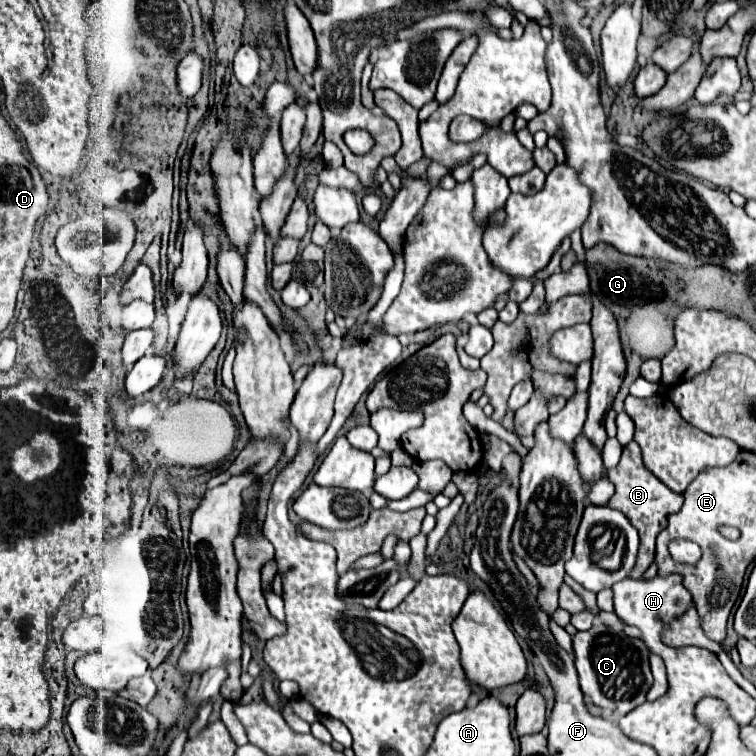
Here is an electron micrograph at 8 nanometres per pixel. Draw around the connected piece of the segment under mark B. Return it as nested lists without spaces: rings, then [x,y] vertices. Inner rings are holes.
[[[634,440],[628,446],[624,446],[620,462],[616,464],[616,468],[608,468],[606,476],[616,486],[616,494],[610,498],[608,506],[624,512],[626,518],[634,524],[634,528],[638,528],[638,534],[640,534],[640,552],[638,552],[636,566],[634,566],[634,570],[630,574],[630,578],[638,578],[648,570],[648,566],[654,560],[656,536],[666,528],[668,516],[682,508],[682,494],[676,494],[674,490],[670,490],[652,472],[648,472],[644,468],[642,452],[640,452],[640,448],[638,448],[638,444]]]

